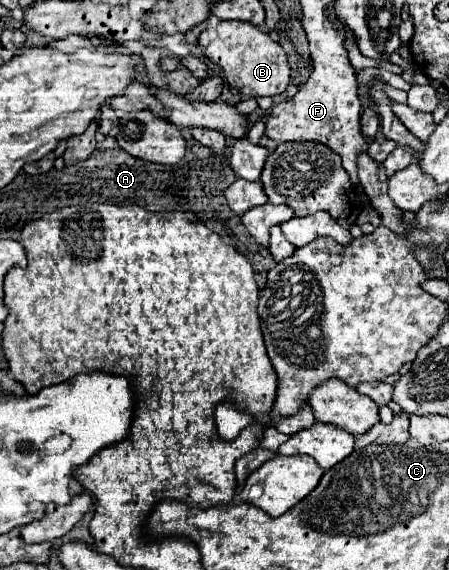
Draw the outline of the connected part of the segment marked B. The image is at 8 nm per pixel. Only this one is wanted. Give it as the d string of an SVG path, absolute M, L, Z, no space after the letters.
M220 21L214 31L202 31L198 45L206 59L216 63L230 89L236 89L248 99L256 97L274 97L286 91L290 83L290 65L286 59L284 49L270 39L268 33L252 27L250 23L238 21Z

